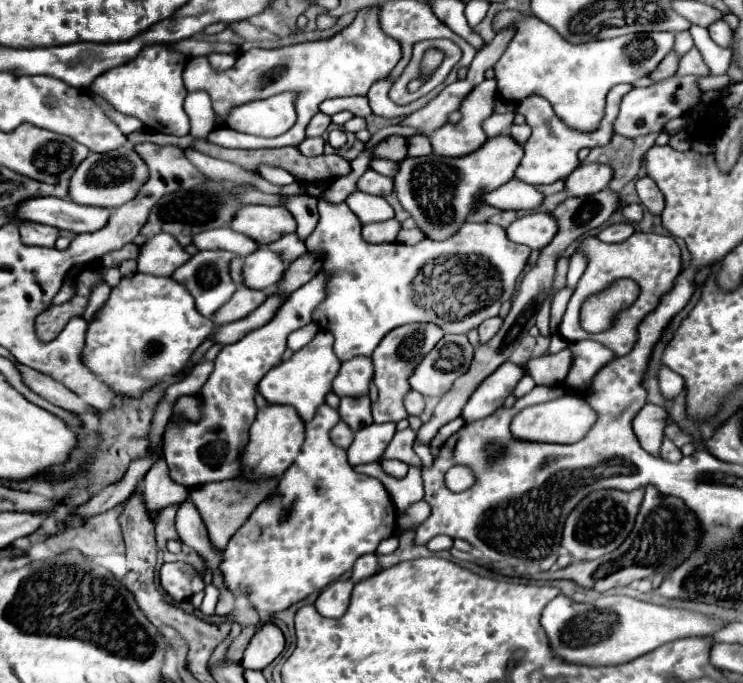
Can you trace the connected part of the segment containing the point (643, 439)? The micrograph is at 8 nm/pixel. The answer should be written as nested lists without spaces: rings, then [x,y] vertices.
[[[646,403],[632,421],[634,433],[636,433],[642,449],[654,457],[660,457],[666,421],[668,421],[666,407],[652,405],[652,403]]]

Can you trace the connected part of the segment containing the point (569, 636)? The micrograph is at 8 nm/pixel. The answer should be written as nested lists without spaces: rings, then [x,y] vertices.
[[[566,595],[554,597],[540,619],[552,653],[574,665],[618,665],[636,659],[664,643],[682,637],[704,637],[720,629],[720,623],[700,613],[644,603],[632,597],[600,597],[594,603],[576,603]]]

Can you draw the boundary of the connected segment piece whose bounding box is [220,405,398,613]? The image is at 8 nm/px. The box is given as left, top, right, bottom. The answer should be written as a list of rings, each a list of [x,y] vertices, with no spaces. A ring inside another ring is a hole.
[[[322,405],[312,421],[306,423],[306,441],[302,445],[300,455],[296,461],[286,469],[286,473],[280,479],[278,491],[282,493],[282,499],[288,501],[288,517],[284,521],[278,519],[278,509],[260,503],[254,513],[248,517],[248,521],[236,531],[236,535],[230,539],[228,547],[224,549],[224,561],[220,565],[226,585],[236,593],[240,589],[248,591],[248,601],[258,611],[276,613],[282,609],[288,609],[290,605],[306,599],[314,591],[322,591],[332,581],[336,581],[342,573],[350,571],[354,561],[360,555],[374,553],[380,541],[394,535],[398,515],[396,507],[386,491],[386,487],[376,479],[368,475],[356,473],[346,459],[346,451],[338,445],[332,445],[330,441],[330,429],[340,421],[338,411]]]

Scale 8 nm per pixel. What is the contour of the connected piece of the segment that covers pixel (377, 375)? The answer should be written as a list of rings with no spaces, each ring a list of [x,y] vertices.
[[[410,323],[410,325],[402,325],[392,329],[382,341],[380,345],[374,349],[372,353],[372,361],[374,361],[374,385],[378,387],[378,401],[372,405],[372,415],[374,415],[374,423],[384,423],[384,421],[400,421],[404,417],[408,417],[406,409],[404,409],[404,397],[410,391],[408,385],[408,377],[414,373],[416,365],[420,365],[422,357],[430,353],[430,349],[444,337],[442,329],[438,325],[432,323]]]

